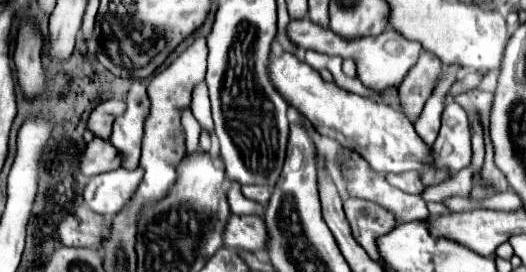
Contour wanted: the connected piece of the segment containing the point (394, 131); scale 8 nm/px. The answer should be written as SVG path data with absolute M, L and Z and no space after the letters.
M284 52L282 56L270 54L268 76L282 98L296 108L316 128L318 134L334 138L344 148L358 152L368 164L372 164L376 172L400 174L412 170L418 172L424 186L438 186L452 178L450 172L434 166L432 146L428 146L416 134L412 122L398 108L352 94L344 88L338 88L334 82L324 82L314 68L290 52Z

